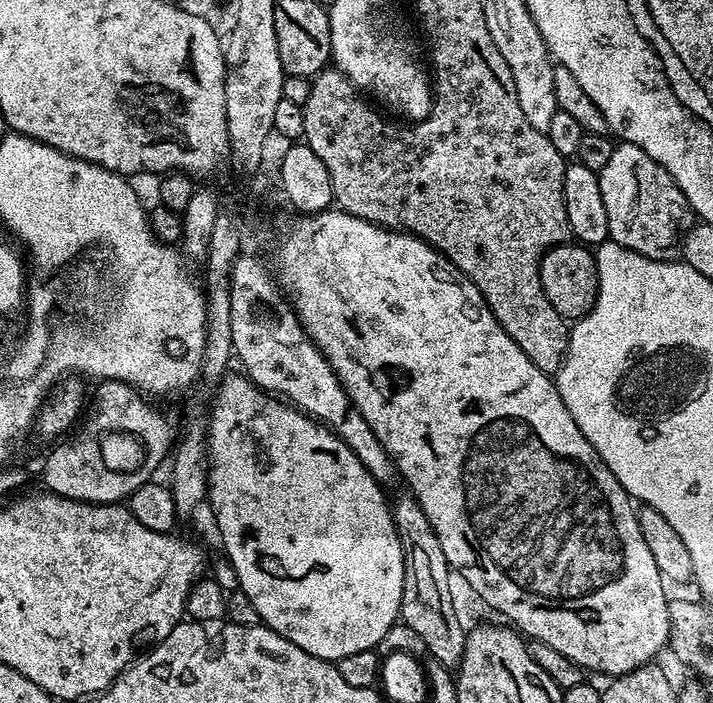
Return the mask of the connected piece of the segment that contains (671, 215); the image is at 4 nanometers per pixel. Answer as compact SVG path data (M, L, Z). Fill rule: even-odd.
M617 143L610 154L610 162L602 166L598 173L600 177L600 189L602 190L602 202L606 206L606 218L610 222L608 235L614 242L634 250L651 260L670 260L677 255L682 244L682 237L694 223L692 207L688 205L686 194L670 178L670 174L646 150L642 150L633 144Z

